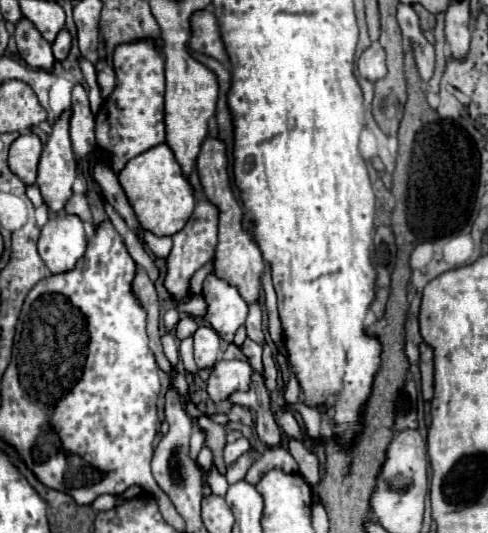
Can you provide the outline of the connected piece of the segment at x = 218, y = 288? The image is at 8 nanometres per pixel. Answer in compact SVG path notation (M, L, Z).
M211 272L203 282L203 298L207 302L203 322L225 342L233 342L237 328L247 318L247 302L241 298L239 290Z

